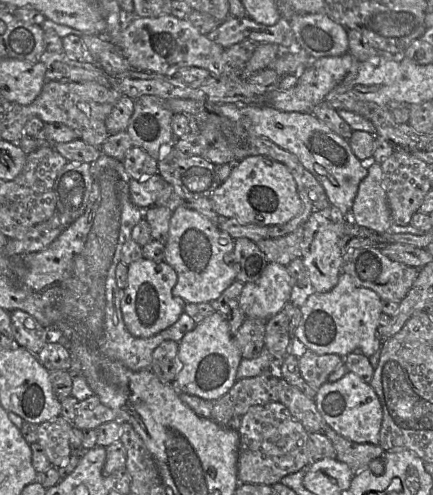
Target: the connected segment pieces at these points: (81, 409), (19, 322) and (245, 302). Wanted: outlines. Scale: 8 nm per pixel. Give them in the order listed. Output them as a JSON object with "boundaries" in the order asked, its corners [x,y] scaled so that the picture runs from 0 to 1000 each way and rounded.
{"boundaries":[[[[215,796],[180,812],[169,861],[196,871],[222,867],[233,857],[266,848],[263,830],[240,818],[226,800]]],[[[48,626],[23,630],[35,689],[83,717],[111,693],[109,665],[79,640]]],[[[621,529],[603,560],[577,572],[566,572],[552,600],[552,616],[570,642],[598,642],[619,646],[651,626],[656,616],[670,608],[672,586],[679,566],[663,549],[658,537]]]]}

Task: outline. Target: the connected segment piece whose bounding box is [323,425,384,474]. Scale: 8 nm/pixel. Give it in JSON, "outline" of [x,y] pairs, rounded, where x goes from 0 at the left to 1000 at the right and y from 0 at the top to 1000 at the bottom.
{"outline":[[[758,859],[748,863],[746,875],[767,893],[776,909],[776,927],[799,935],[818,958],[852,943],[859,929],[880,925],[887,915],[875,899],[811,891],[776,875]]]}

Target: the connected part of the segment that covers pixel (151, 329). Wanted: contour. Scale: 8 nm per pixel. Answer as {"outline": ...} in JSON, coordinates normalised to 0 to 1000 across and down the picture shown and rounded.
{"outline":[[[328,521],[296,535],[293,578],[284,586],[279,632],[291,665],[316,683],[344,683],[397,659],[425,630],[425,606],[397,596],[409,572],[404,545],[376,529]]]}

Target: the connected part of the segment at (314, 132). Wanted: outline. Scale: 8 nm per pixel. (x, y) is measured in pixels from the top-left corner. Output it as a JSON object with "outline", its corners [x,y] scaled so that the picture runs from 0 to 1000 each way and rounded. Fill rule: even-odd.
{"outline":[[[610,210],[506,212],[506,230],[554,251],[577,271],[614,277],[647,299],[679,311],[744,372],[767,418],[797,438],[813,422],[831,368],[850,343],[815,309],[801,281],[760,261],[721,228],[658,226]]]}

